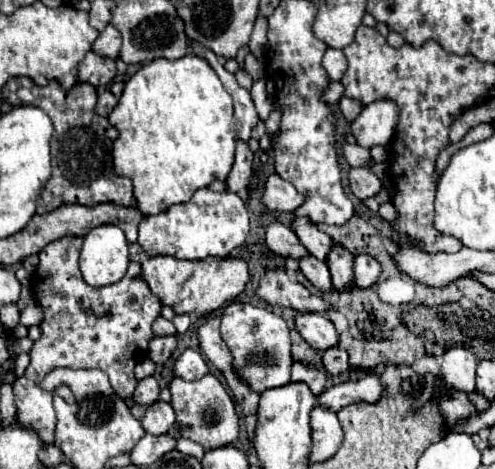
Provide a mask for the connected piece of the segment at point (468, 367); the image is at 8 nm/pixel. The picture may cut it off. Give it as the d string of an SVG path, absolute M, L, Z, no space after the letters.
M451 348L443 354L441 362L441 376L447 378L447 384L455 386L457 390L475 390L475 368L477 358L467 348Z

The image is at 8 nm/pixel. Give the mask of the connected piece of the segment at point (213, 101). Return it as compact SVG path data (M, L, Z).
M187 54L175 62L157 58L145 64L125 84L109 122L119 130L113 144L115 174L133 180L137 208L145 216L189 202L195 190L229 176L235 156L231 96L205 58Z

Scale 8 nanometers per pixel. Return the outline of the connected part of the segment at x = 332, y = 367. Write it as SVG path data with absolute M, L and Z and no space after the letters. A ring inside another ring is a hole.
M329 348L321 354L321 360L323 360L323 366L327 370L327 374L331 376L339 376L343 374L345 370L349 370L349 362L347 362L347 354L339 348Z

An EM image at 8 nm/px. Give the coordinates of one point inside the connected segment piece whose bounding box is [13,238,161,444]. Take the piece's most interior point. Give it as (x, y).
(109, 328)

